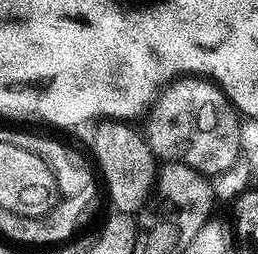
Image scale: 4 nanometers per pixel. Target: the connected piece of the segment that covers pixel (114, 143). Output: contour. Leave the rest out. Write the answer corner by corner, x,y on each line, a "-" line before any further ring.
102,119
92,126
93,157
97,160
96,168
99,170
100,180
101,177
105,180
105,189
109,192
112,208
119,213
136,215
141,212
152,194
159,161
153,156
148,140
142,134
140,137
133,128
132,124
124,121
108,119

